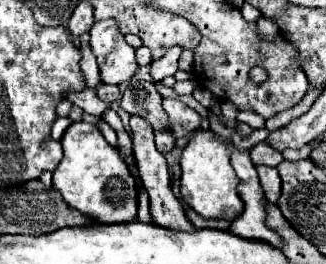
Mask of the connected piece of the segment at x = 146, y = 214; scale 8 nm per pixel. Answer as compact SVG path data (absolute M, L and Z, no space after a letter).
M140 188L140 198L138 198L138 222L150 222L150 210L148 210L148 194L144 188Z

